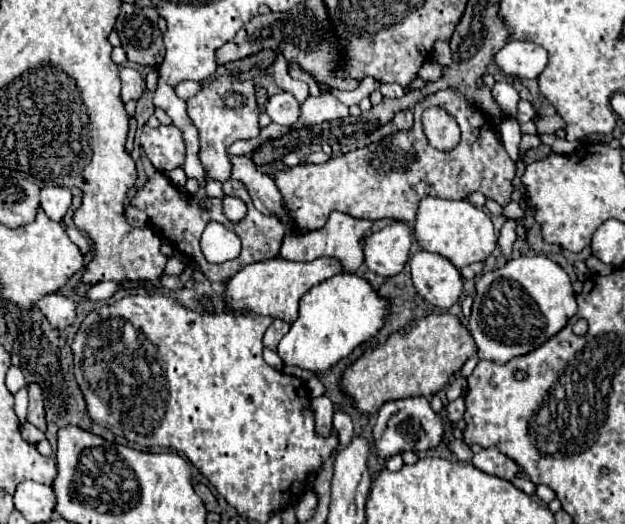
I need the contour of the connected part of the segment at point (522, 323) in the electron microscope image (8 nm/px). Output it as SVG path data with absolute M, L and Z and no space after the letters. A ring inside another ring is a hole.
M520 255L496 271L484 273L476 281L476 295L468 323L478 353L474 359L464 363L460 375L468 377L482 359L506 363L512 357L540 347L556 335L574 313L576 299L570 277L546 255Z

